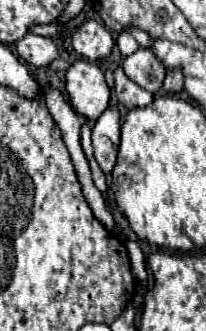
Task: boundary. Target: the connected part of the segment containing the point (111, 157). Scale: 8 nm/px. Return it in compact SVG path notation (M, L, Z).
M109 105L93 125L93 135L91 135L95 159L103 169L103 173L111 173L115 165L117 149L119 149L119 129L121 129L119 107Z

